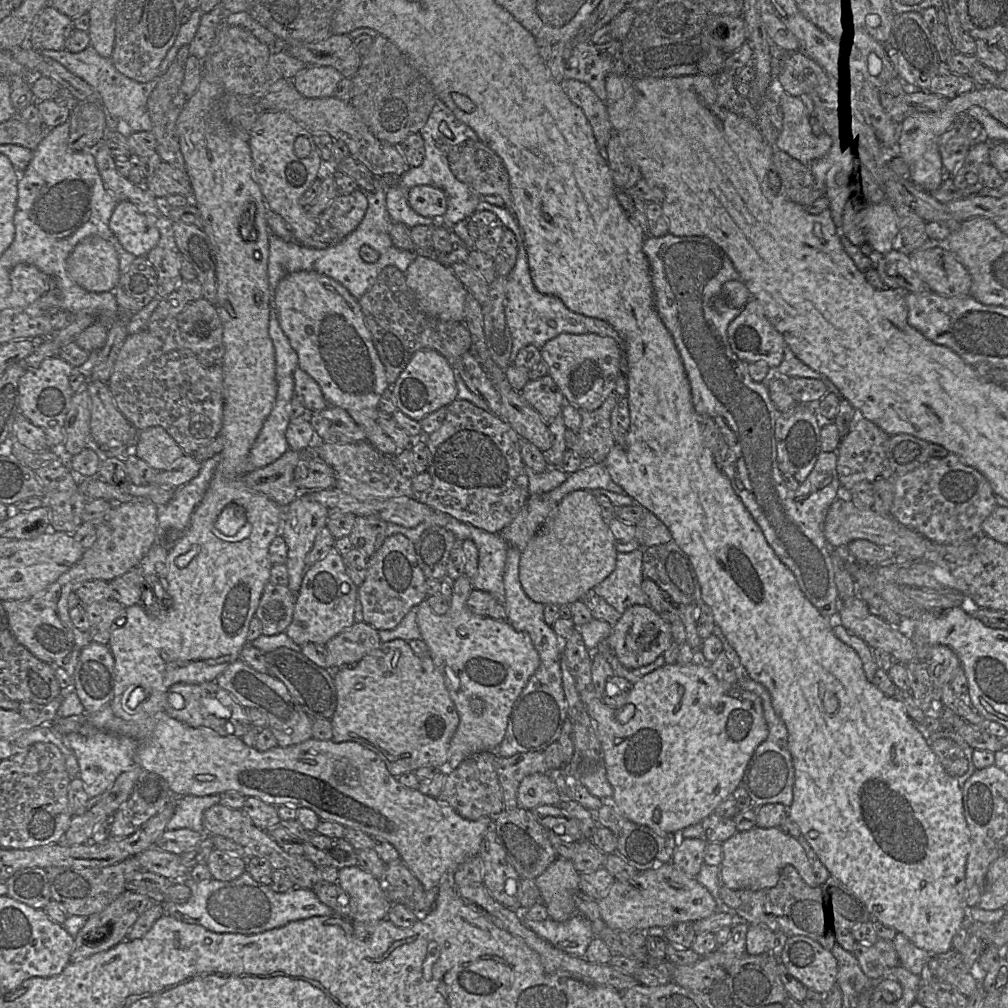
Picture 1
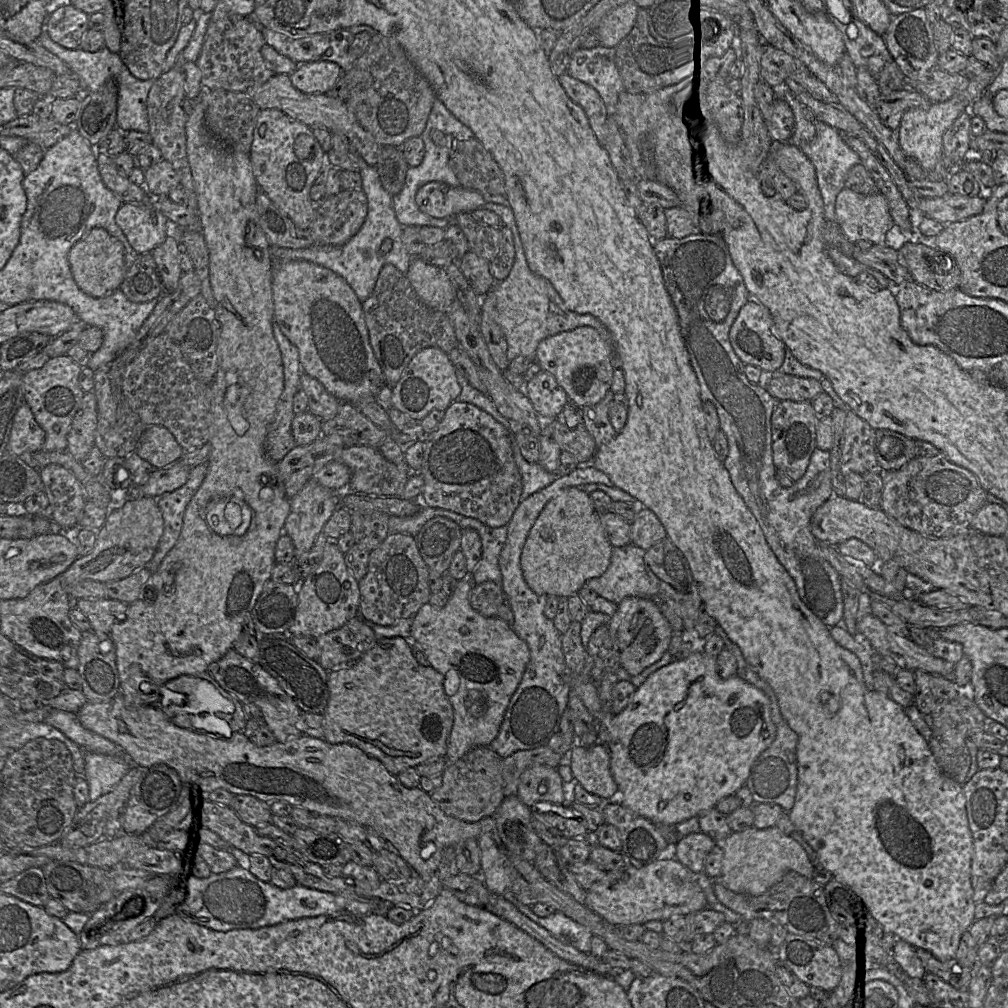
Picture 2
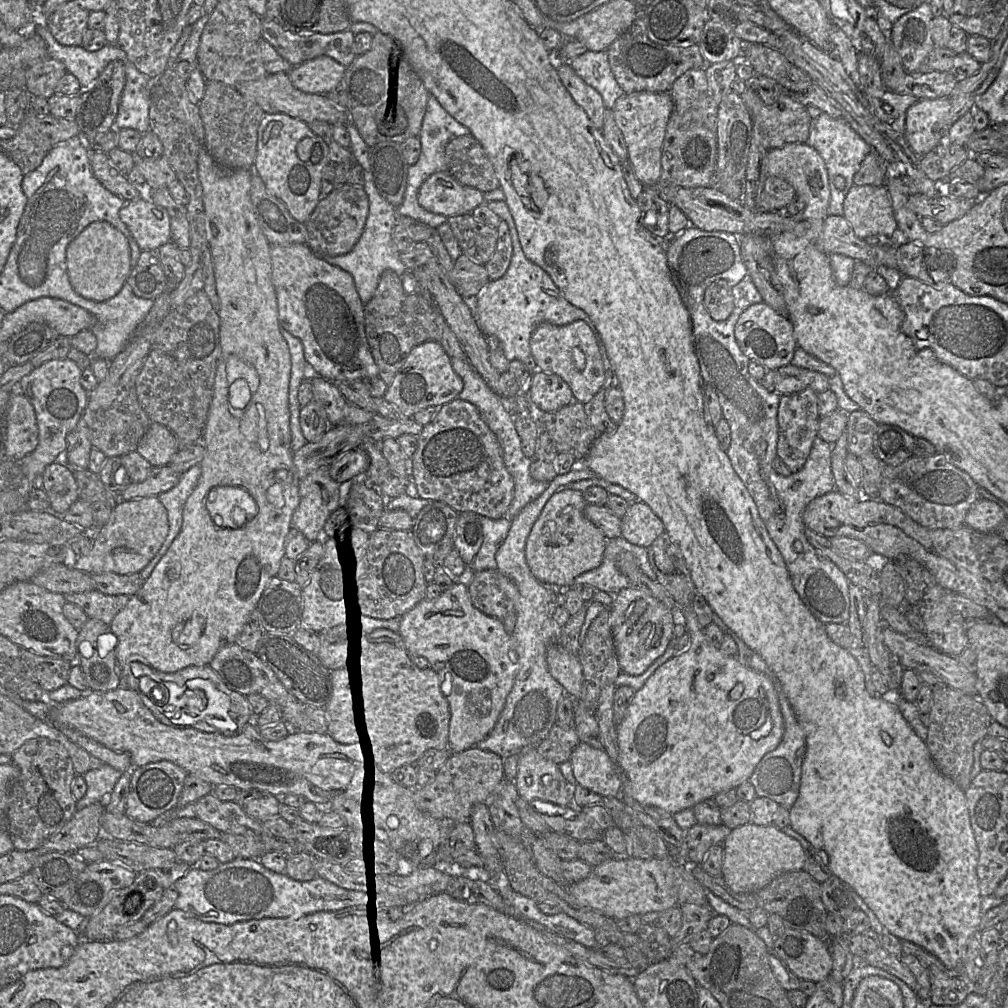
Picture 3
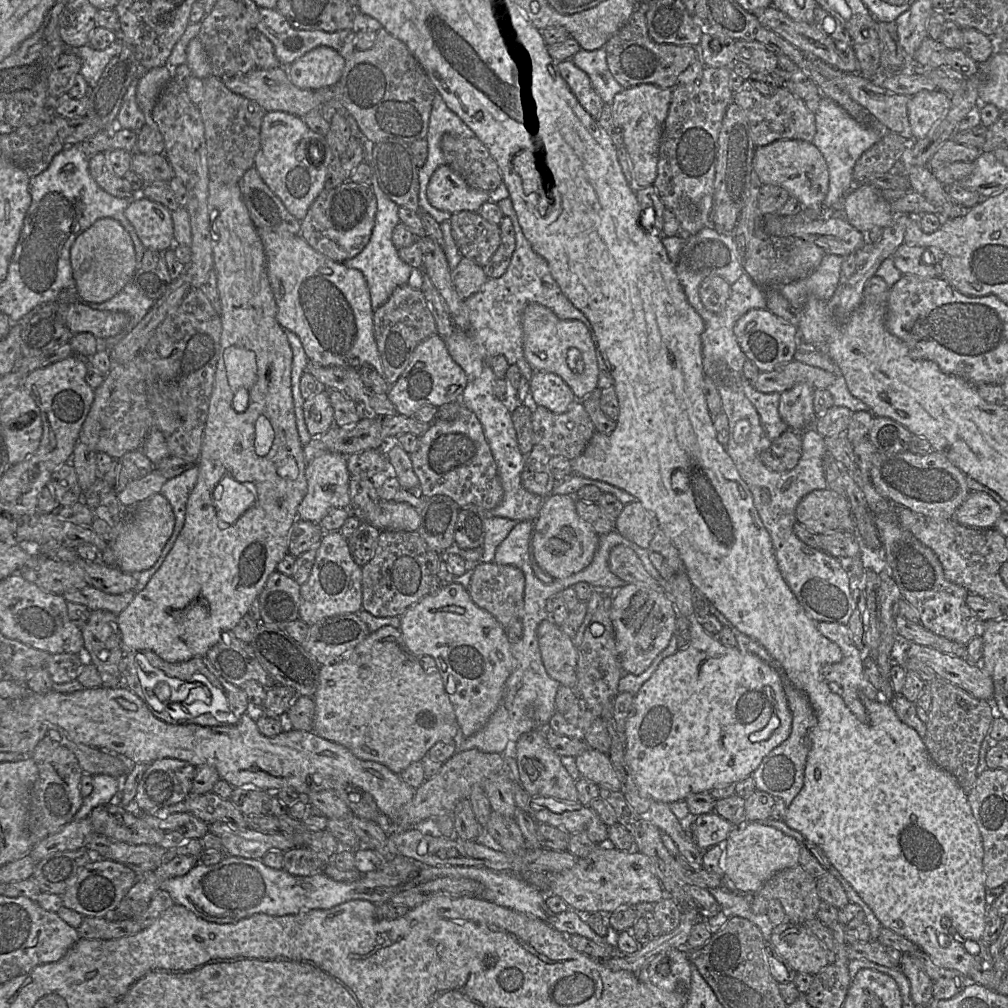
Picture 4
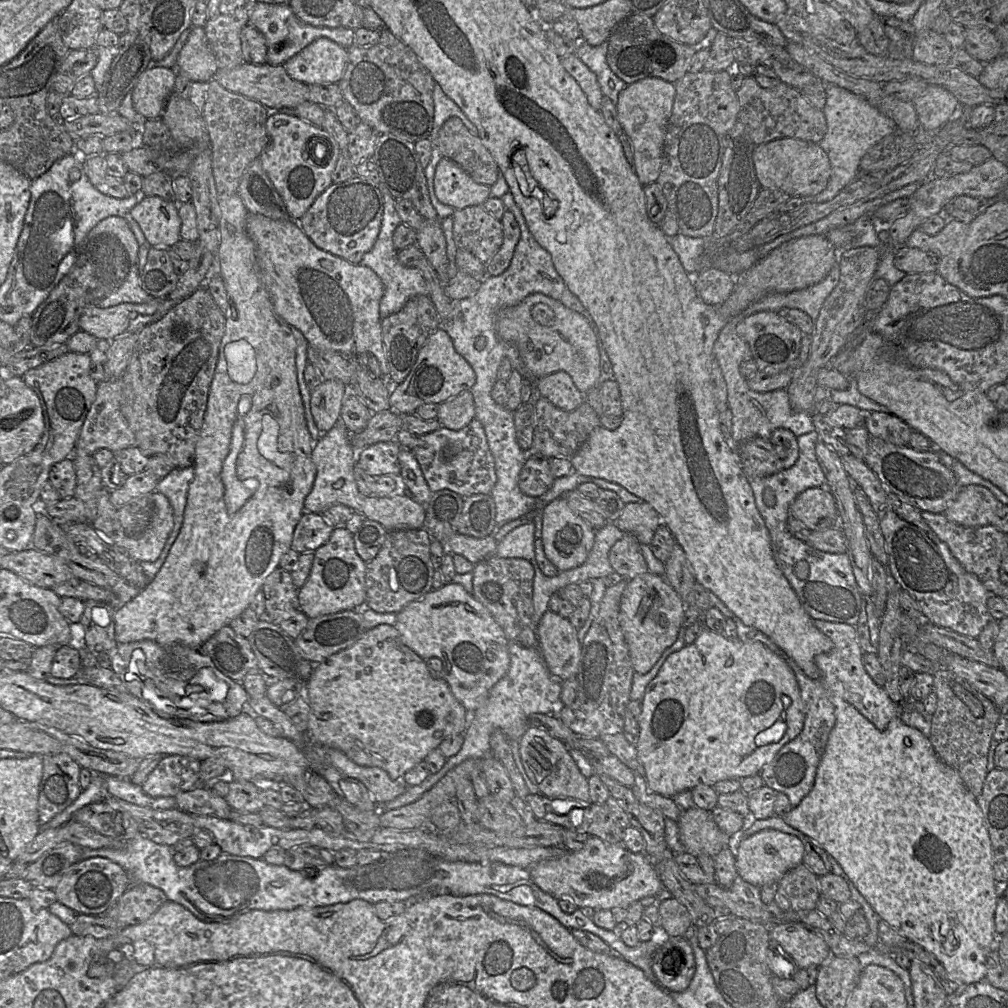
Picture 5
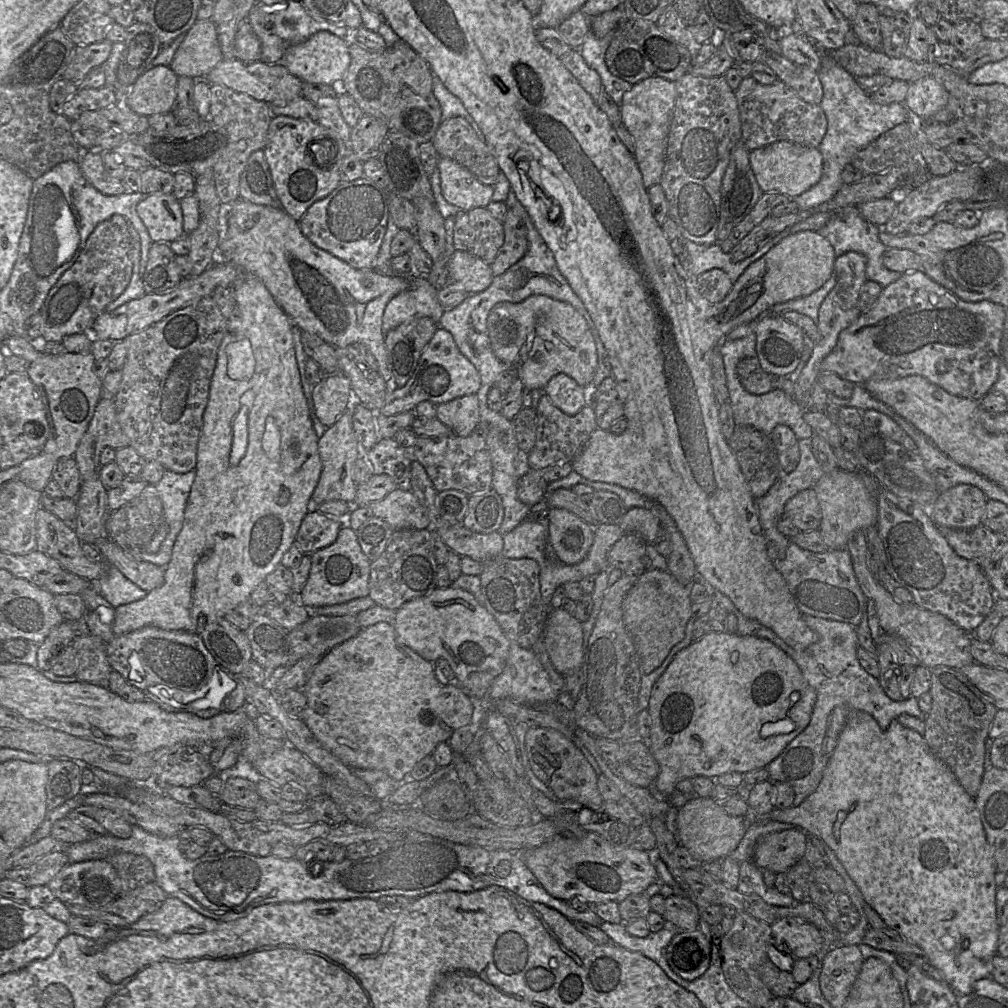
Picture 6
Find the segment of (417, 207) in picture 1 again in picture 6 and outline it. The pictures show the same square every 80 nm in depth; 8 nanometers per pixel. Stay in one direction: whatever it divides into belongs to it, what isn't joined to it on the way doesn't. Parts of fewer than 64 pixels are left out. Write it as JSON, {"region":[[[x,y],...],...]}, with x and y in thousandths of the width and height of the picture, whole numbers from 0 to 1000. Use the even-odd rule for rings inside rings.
{"region":[[[435,156],[434,168],[439,195],[455,208],[482,206],[488,199],[489,185],[475,181],[464,168],[452,160]]]}

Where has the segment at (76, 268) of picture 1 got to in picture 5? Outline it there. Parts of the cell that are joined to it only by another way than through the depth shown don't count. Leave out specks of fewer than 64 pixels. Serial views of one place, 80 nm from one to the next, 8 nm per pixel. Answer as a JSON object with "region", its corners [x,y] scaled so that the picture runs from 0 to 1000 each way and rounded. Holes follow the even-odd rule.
{"region":[[[109,214],[99,219],[87,232],[87,239],[97,239],[102,235],[112,235],[126,250],[129,262],[138,264],[138,244],[126,219],[117,214]]]}

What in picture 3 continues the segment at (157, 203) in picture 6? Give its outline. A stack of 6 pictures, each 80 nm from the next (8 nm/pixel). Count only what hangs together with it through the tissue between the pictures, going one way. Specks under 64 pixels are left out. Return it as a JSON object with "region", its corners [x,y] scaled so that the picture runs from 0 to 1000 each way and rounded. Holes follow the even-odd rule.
{"region":[[[138,195],[126,200],[118,215],[141,249],[157,248],[170,239],[170,215],[150,198]]]}

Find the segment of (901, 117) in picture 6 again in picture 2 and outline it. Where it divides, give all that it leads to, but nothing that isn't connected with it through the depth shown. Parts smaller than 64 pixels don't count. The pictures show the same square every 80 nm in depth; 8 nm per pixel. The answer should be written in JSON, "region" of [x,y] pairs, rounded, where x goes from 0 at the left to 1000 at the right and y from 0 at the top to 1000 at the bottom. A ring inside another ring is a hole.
{"region":[[[809,118],[810,135],[806,141],[794,148],[804,158],[809,166],[812,186],[817,200],[820,219],[830,220],[828,202],[831,192],[839,187],[838,182],[842,170],[854,162],[852,155],[836,139],[834,132],[821,123]]]}

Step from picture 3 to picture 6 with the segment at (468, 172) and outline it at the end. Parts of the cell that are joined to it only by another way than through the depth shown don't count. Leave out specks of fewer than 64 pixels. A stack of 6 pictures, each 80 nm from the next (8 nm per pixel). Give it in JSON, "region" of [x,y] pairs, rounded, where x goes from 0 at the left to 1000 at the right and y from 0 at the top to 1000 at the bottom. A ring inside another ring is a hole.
{"region":[[[460,117],[438,120],[428,141],[437,156],[452,160],[478,183],[489,185],[493,181],[496,167],[492,158]]]}

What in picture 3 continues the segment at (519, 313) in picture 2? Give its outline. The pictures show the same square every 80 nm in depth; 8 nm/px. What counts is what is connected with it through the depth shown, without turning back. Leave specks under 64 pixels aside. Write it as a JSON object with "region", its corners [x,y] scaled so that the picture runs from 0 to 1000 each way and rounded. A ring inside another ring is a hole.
{"region":[[[505,227],[508,238],[508,256],[502,271],[493,278],[486,278],[477,292],[469,299],[471,316],[481,333],[491,333],[495,336],[502,355],[505,358],[515,357],[521,362],[521,367],[533,368],[533,361],[527,350],[526,336],[531,325],[537,320],[553,323],[565,321],[569,318],[579,318],[585,325],[589,321],[577,308],[564,301],[548,279],[547,275],[535,264],[522,256],[518,248],[512,227]]]}

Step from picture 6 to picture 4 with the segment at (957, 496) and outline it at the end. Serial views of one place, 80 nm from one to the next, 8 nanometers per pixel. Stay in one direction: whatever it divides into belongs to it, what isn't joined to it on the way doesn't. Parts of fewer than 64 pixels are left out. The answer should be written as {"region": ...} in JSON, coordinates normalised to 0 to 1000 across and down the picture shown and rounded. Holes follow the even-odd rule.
{"region":[[[963,487],[960,494],[947,507],[946,515],[959,523],[984,524],[994,509],[992,500],[981,490]]]}

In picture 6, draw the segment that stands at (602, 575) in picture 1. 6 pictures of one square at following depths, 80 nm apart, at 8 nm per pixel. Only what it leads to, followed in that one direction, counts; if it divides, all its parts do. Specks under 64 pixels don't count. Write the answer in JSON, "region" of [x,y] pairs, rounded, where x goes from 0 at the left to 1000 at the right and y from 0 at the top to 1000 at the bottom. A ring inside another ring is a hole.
{"region":[[[546,503],[543,507],[544,538],[553,555],[563,561],[575,558],[583,549],[589,524],[569,509]]]}

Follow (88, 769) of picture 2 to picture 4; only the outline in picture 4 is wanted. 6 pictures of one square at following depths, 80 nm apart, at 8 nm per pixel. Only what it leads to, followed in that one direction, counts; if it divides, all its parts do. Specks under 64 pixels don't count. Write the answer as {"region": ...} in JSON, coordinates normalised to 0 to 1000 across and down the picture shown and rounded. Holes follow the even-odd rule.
{"region":[[[95,768],[92,770],[92,785],[89,792],[84,791],[82,798],[74,808],[72,813],[80,813],[88,810],[90,805],[96,800],[109,797],[113,789],[122,785],[123,776],[126,769],[112,771],[105,768]]]}

